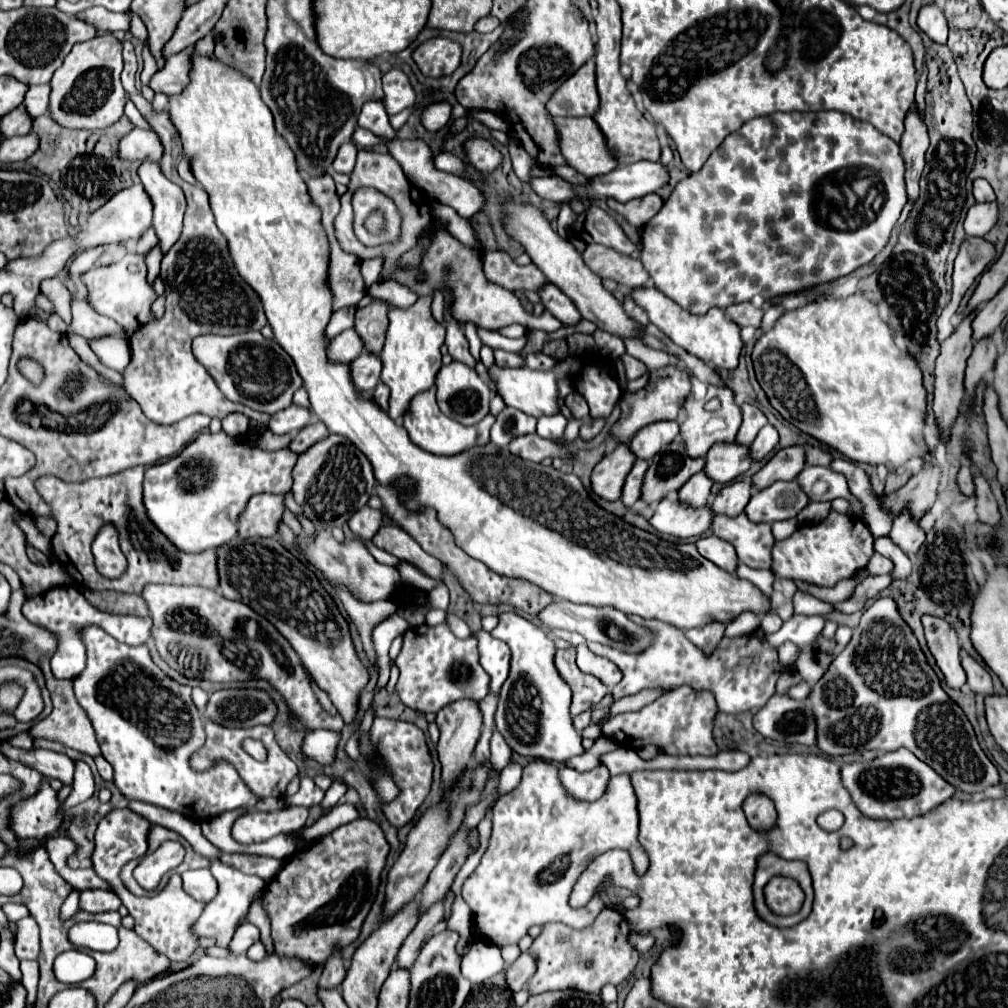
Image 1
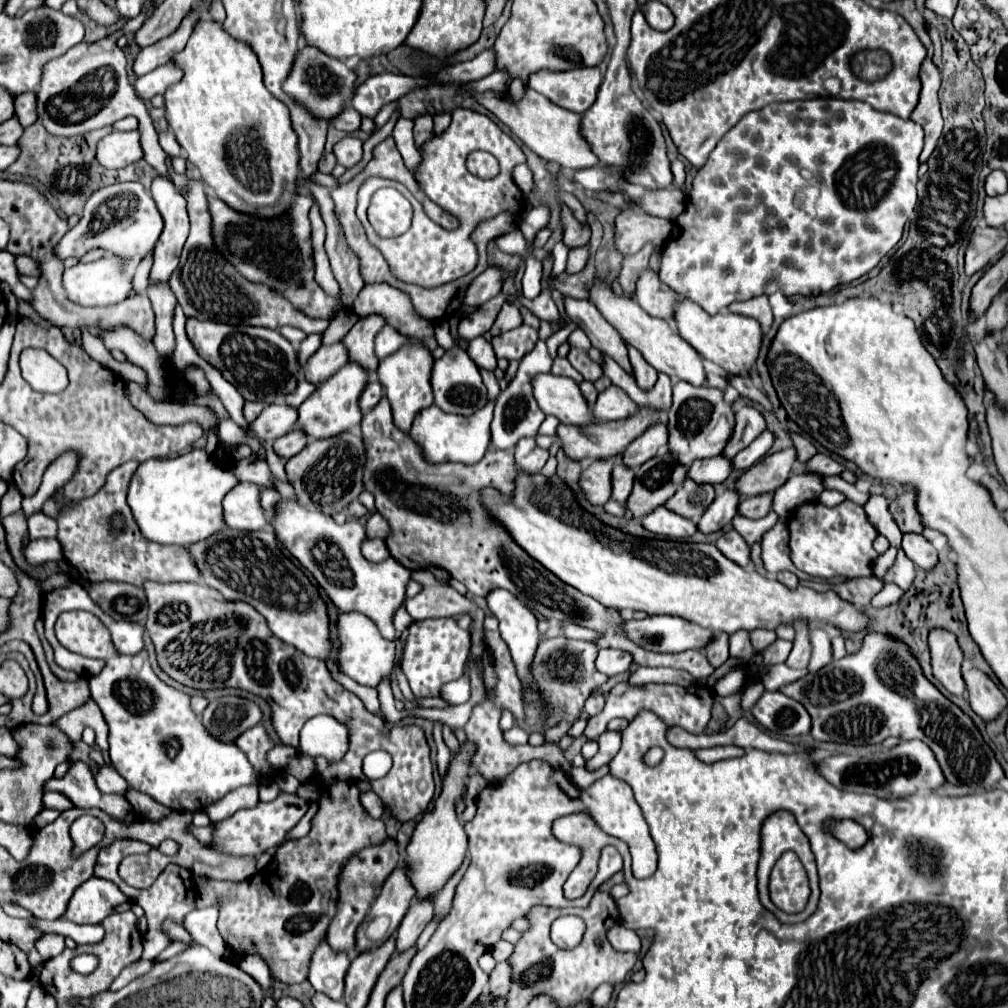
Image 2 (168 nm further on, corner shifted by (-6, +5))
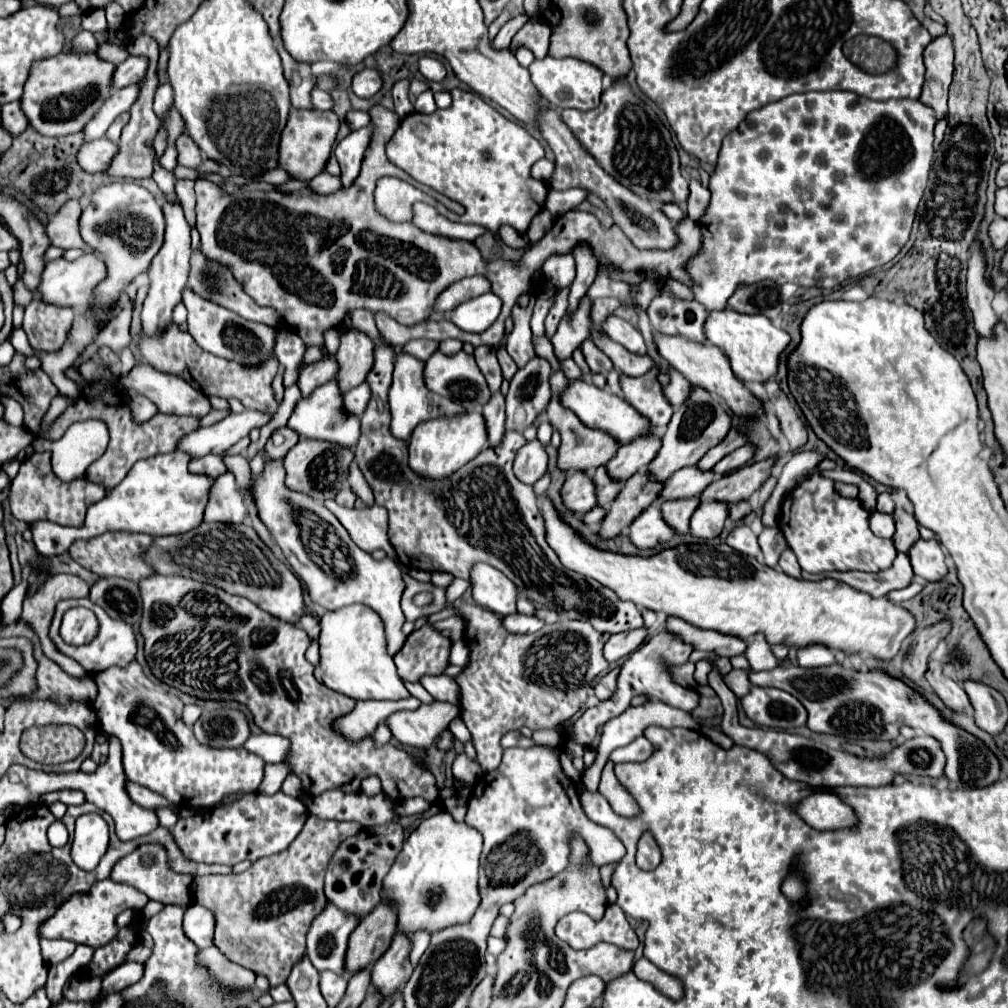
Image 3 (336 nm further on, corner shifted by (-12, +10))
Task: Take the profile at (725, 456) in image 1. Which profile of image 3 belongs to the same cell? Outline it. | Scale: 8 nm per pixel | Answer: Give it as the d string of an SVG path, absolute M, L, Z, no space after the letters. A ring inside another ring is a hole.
M686 466L670 480L666 480L666 488L662 490L660 500L674 500L674 498L690 498L702 492L714 480L712 470L700 470L698 466Z

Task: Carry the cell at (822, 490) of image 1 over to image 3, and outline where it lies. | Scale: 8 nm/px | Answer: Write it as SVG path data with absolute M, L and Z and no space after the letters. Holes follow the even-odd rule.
M884 492L884 494L878 496L876 512L880 512L880 514L892 514L894 512L894 502L892 502L892 498L890 498L888 492Z

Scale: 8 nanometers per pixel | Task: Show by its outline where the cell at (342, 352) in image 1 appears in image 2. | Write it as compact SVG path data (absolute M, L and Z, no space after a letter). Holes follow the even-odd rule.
M334 343L328 347L320 347L304 365L306 381L312 385L320 385L328 377L332 377L340 367L348 363L348 353L342 343Z

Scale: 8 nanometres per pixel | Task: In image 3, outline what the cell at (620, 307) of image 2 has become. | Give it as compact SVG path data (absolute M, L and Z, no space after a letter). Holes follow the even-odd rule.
M654 332L654 344L658 354L672 366L676 368L686 380L690 380L694 386L706 388L712 394L718 394L720 398L726 400L726 404L732 408L734 414L740 416L752 416L752 414L762 414L762 406L756 400L756 396L734 376L730 362L726 360L724 352L708 342L694 342L694 340L686 340L684 336L668 336L662 332Z

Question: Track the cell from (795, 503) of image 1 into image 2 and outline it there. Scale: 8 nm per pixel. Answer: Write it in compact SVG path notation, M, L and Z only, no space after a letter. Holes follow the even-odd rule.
M764 493L764 495L742 499L740 505L738 505L738 515L748 517L748 519L760 519L770 509L772 509L772 495L770 493Z

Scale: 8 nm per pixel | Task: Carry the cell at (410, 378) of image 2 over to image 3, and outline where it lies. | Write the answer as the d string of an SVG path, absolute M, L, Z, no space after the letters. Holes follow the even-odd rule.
M398 352L396 358L394 358L394 382L390 386L390 394L388 394L388 404L390 404L390 412L392 412L392 424L390 424L390 430L396 438L402 438L402 440L408 440L412 430L424 422L424 420L430 420L430 418L438 418L438 416L452 416L456 412L464 412L462 408L458 408L458 404L454 404L452 400L446 400L442 396L434 396L424 380L422 380L422 372L424 372L424 366L422 366L422 360L418 360L416 356L412 354L406 354L406 352Z

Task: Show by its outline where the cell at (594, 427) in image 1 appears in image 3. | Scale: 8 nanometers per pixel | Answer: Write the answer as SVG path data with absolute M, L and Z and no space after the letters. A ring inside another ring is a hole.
M656 368L638 378L620 374L620 388L622 388L624 400L632 408L636 408L644 418L648 418L652 428L662 428L670 422L672 406L662 396L656 376L658 376Z

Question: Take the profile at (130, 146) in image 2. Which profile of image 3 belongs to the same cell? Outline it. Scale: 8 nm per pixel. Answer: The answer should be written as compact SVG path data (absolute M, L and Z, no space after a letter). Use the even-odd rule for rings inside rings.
M98 138L86 142L78 152L78 164L86 168L86 172L104 172L110 168L114 156L118 154L118 144L108 138Z

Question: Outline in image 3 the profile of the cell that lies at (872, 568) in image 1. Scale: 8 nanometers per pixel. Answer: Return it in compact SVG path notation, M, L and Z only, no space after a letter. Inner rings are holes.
M874 512L872 518L870 518L870 528L880 538L892 538L892 534L894 534L894 520L892 520L890 514Z

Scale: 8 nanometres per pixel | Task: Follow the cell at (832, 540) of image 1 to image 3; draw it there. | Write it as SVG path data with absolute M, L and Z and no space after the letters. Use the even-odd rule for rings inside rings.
M820 474L810 476L794 488L780 514L780 528L798 558L798 564L806 572L830 572L830 570L864 570L880 572L892 566L896 558L896 546L892 540L878 538L870 530L870 512L862 508L858 498L842 498L834 490L834 482Z

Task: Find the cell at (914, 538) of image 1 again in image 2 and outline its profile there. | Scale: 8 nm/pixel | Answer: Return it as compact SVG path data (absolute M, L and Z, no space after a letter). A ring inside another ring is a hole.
M916 533L904 535L902 549L908 555L908 559L914 561L914 565L920 567L920 569L924 569L924 571L934 569L934 565L938 561L936 549L932 547L932 543L924 535L916 535Z

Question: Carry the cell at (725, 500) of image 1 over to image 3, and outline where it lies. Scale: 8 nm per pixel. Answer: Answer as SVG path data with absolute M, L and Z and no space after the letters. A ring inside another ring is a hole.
M706 500L698 506L690 520L690 532L696 538L716 538L720 536L724 522L728 520L728 504L718 500Z

